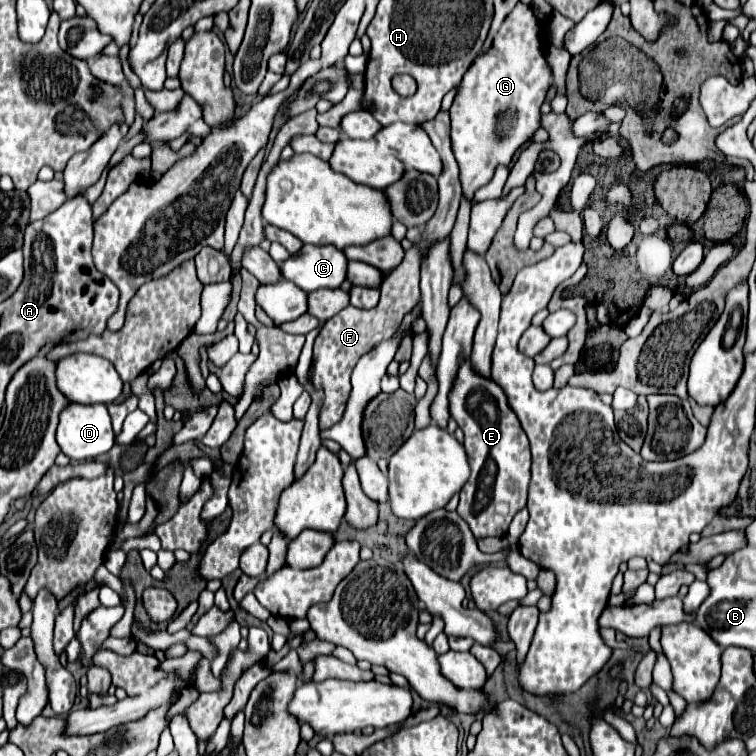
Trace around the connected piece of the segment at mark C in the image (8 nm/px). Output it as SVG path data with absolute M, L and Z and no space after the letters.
M304 245L302 251L284 261L280 269L284 279L310 293L340 287L346 281L346 263L344 251L334 245Z

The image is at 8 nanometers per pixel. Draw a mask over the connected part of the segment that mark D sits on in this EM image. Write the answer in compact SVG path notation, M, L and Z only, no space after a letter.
M70 403L60 415L56 441L62 449L62 453L74 461L88 461L88 459L96 459L96 457L108 453L114 445L114 429L112 429L112 417L110 417L106 405Z

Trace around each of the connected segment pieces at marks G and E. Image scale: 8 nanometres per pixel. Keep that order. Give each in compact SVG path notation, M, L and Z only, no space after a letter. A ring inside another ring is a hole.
M518 1L514 11L506 15L502 27L498 29L498 35L494 35L494 43L490 45L490 51L486 51L486 55L480 55L466 71L458 87L458 93L454 97L454 103L450 107L452 151L460 167L460 183L462 183L464 199L472 203L474 193L492 181L496 167L498 165L510 167L516 151L528 141L532 141L532 135L542 127L540 107L546 101L552 81L554 81L552 69L546 61L544 23L534 15L532 5Z
M462 359L458 367L458 383L454 385L454 391L450 391L450 415L458 423L458 427L464 431L464 447L470 457L472 475L468 483L460 491L460 503L458 503L458 515L468 523L474 537L502 537L506 535L512 517L526 505L528 497L528 483L530 483L530 443L526 433L520 427L518 417L512 413L512 407L508 405L506 393L500 385L492 383L490 377L482 377L476 371L472 371L472 359ZM492 459L496 463L496 475L492 477L492 483L488 487L488 471L486 463Z

